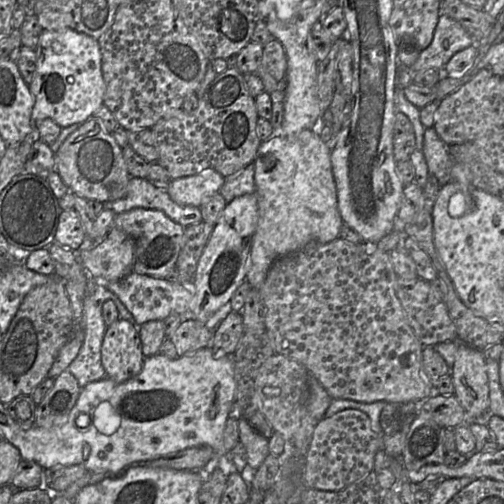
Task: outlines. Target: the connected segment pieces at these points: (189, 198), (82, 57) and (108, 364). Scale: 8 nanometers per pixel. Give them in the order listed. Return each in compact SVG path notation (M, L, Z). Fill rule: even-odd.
M213 169L199 174L172 179L167 189L178 204L200 207L208 198L219 193L225 177Z
M72 29L57 31L43 30L36 47L37 68L35 77L29 84L34 98L31 113L31 123L34 127L20 143L18 151L22 158L28 160L33 143L40 139L37 132L37 122L46 118L54 120L61 128L73 124L83 124L104 104L105 82L102 74L102 57L97 39Z
M119 319L107 327L101 348L107 377L123 383L141 372L144 359L138 326Z

